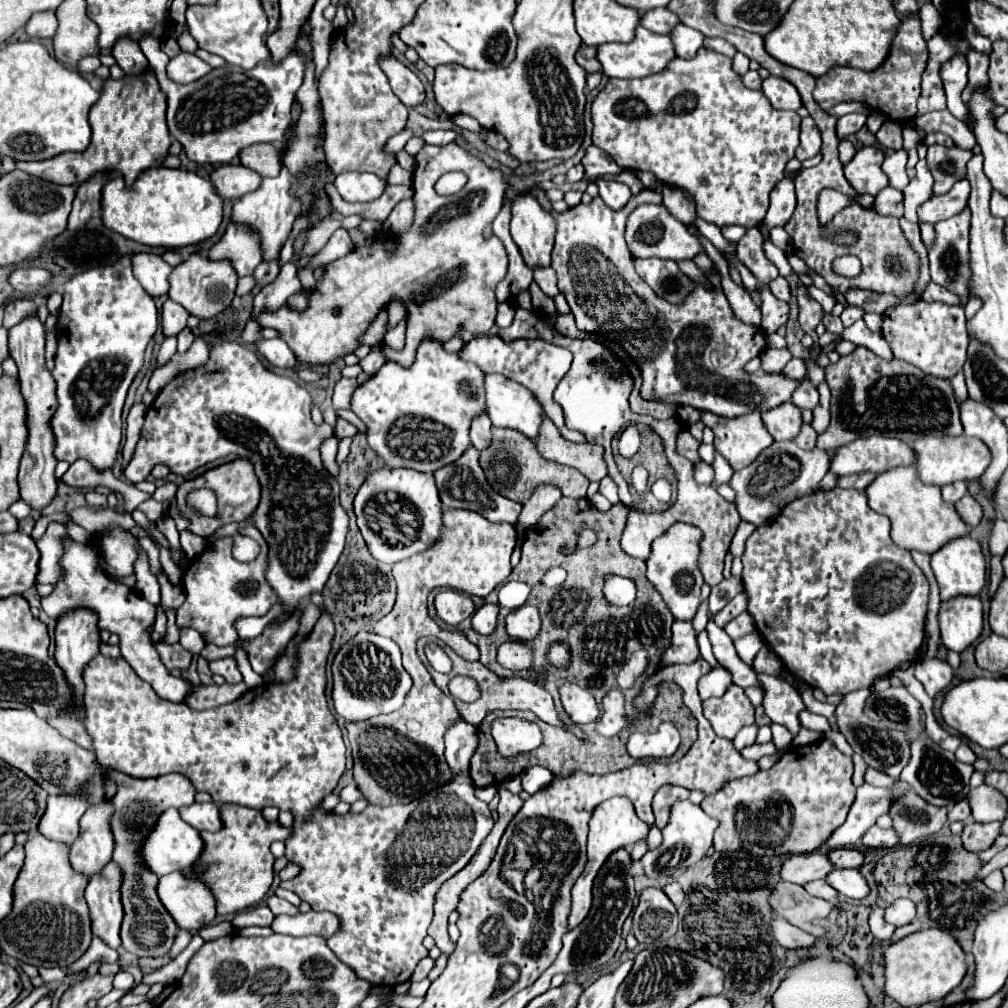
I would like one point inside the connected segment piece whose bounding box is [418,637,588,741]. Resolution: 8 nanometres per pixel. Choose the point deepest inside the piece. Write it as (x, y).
(497, 692)

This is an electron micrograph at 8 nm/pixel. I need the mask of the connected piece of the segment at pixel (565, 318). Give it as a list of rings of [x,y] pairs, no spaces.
[[[566,313],[566,315],[556,315],[556,323],[554,323],[554,327],[556,327],[558,331],[566,333],[568,337],[586,337],[586,335],[588,335],[588,333],[580,331],[580,329],[576,327],[572,313]]]

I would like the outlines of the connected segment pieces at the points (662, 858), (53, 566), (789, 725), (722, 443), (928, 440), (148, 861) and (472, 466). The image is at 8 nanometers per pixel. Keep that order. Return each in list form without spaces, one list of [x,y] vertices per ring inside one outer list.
[[[690,800],[678,801],[674,807],[672,807],[672,815],[670,815],[670,821],[668,825],[662,829],[662,845],[654,851],[648,851],[640,863],[644,865],[644,873],[648,877],[672,877],[684,869],[688,869],[690,865],[694,865],[696,861],[700,861],[706,851],[712,847],[712,837],[714,837],[714,831],[718,829],[718,821],[708,817],[700,805],[692,803]]]
[[[52,521],[46,529],[46,533],[40,537],[40,541],[36,541],[40,553],[42,553],[42,561],[40,561],[40,569],[42,573],[38,575],[38,583],[50,583],[54,585],[56,581],[62,579],[64,571],[60,567],[60,559],[64,555],[64,543],[72,541],[66,527],[62,523]]]
[[[760,673],[758,679],[766,687],[764,695],[764,711],[770,717],[772,723],[780,723],[795,737],[800,729],[798,711],[804,709],[804,703],[800,694],[786,681],[780,681],[778,677]]]
[[[707,411],[701,413],[701,421],[716,435],[716,451],[730,463],[734,471],[748,467],[774,441],[760,419],[760,413],[750,413],[736,419],[718,417]]]
[[[924,437],[918,439],[914,445],[916,451],[916,469],[922,477],[922,481],[930,483],[930,485],[948,485],[954,481],[978,481],[984,471],[988,469],[992,457],[990,457],[990,449],[978,439],[978,437]]]
[[[170,807],[170,809],[166,809],[158,817],[158,821],[154,823],[154,829],[150,829],[146,833],[146,837],[142,839],[142,845],[140,845],[138,853],[140,853],[142,865],[150,873],[162,877],[166,873],[180,871],[184,867],[194,865],[194,861],[198,859],[198,853],[202,853],[202,839],[200,839],[200,833],[194,827],[190,827],[190,825],[186,825],[186,821],[182,821],[178,809]]]
[[[470,447],[460,461],[456,461],[454,465],[446,465],[446,467],[442,467],[434,473],[436,485],[442,493],[442,507],[444,509],[468,509],[468,511],[480,513],[482,517],[486,517],[492,523],[512,523],[512,525],[516,525],[522,505],[502,497],[500,493],[496,493],[490,487],[490,483],[484,477],[484,471],[478,463],[478,457],[480,457],[480,451]]]

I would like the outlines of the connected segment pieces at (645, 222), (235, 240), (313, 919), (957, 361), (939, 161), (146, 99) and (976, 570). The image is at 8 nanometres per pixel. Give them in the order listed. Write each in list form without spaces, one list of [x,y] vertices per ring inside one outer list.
[[[638,205],[626,223],[626,243],[634,257],[660,257],[660,259],[692,259],[702,251],[702,245],[688,233],[686,225],[678,221],[664,205]]]
[[[228,223],[224,237],[208,251],[210,261],[230,261],[232,269],[238,277],[252,275],[256,265],[262,263],[262,253],[258,253],[258,241],[246,233],[246,229],[238,229],[234,223]]]
[[[310,911],[298,913],[294,917],[278,915],[270,927],[274,933],[282,935],[320,935],[328,939],[338,931],[338,919],[326,911]]]
[[[918,299],[914,303],[898,303],[884,315],[882,337],[888,341],[896,359],[918,365],[924,373],[952,379],[966,361],[968,333],[962,305],[946,305],[940,301],[928,303]]]
[[[944,147],[944,157],[926,157],[928,169],[934,177],[932,195],[944,195],[952,185],[966,177],[966,163],[970,161],[972,151],[960,147]]]
[[[150,69],[142,77],[124,77],[124,79],[106,79],[102,87],[102,99],[90,109],[92,141],[82,153],[60,153],[50,161],[34,163],[16,163],[18,169],[36,175],[40,179],[58,183],[58,185],[80,185],[94,177],[94,173],[122,175],[126,185],[132,185],[140,173],[154,165],[162,165],[168,157],[172,143],[168,125],[166,125],[166,95],[160,91],[160,85]]]
[[[960,537],[958,541],[950,541],[950,545],[936,551],[932,555],[932,569],[940,585],[942,601],[948,601],[960,595],[978,597],[986,587],[986,559],[980,549],[980,543],[974,541],[972,537]]]

